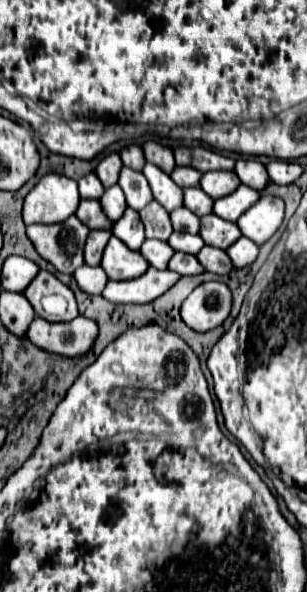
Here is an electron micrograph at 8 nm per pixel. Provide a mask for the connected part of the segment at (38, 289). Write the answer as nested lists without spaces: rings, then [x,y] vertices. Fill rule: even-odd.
[[[39,271],[37,277],[31,281],[31,285],[25,289],[23,295],[29,299],[29,303],[33,305],[35,313],[37,313],[41,319],[45,319],[45,321],[51,321],[51,323],[53,323],[53,321],[71,321],[71,319],[75,319],[75,317],[79,315],[73,291],[71,291],[67,285],[63,285],[63,283],[61,283],[55,275],[51,275],[49,271]],[[53,293],[63,295],[63,297],[67,299],[67,303],[69,303],[67,313],[65,313],[63,317],[47,315],[47,313],[43,311],[43,307],[41,307],[41,299],[43,299],[45,295],[53,295]]]

